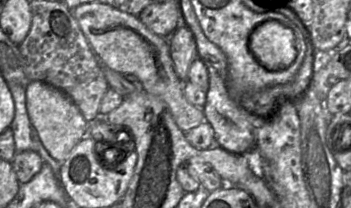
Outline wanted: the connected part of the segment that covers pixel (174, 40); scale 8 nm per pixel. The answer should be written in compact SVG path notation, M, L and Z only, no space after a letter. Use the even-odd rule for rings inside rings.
M179 26L170 35L169 48L177 76L184 82L188 81L190 65L198 58L191 32L186 27Z

